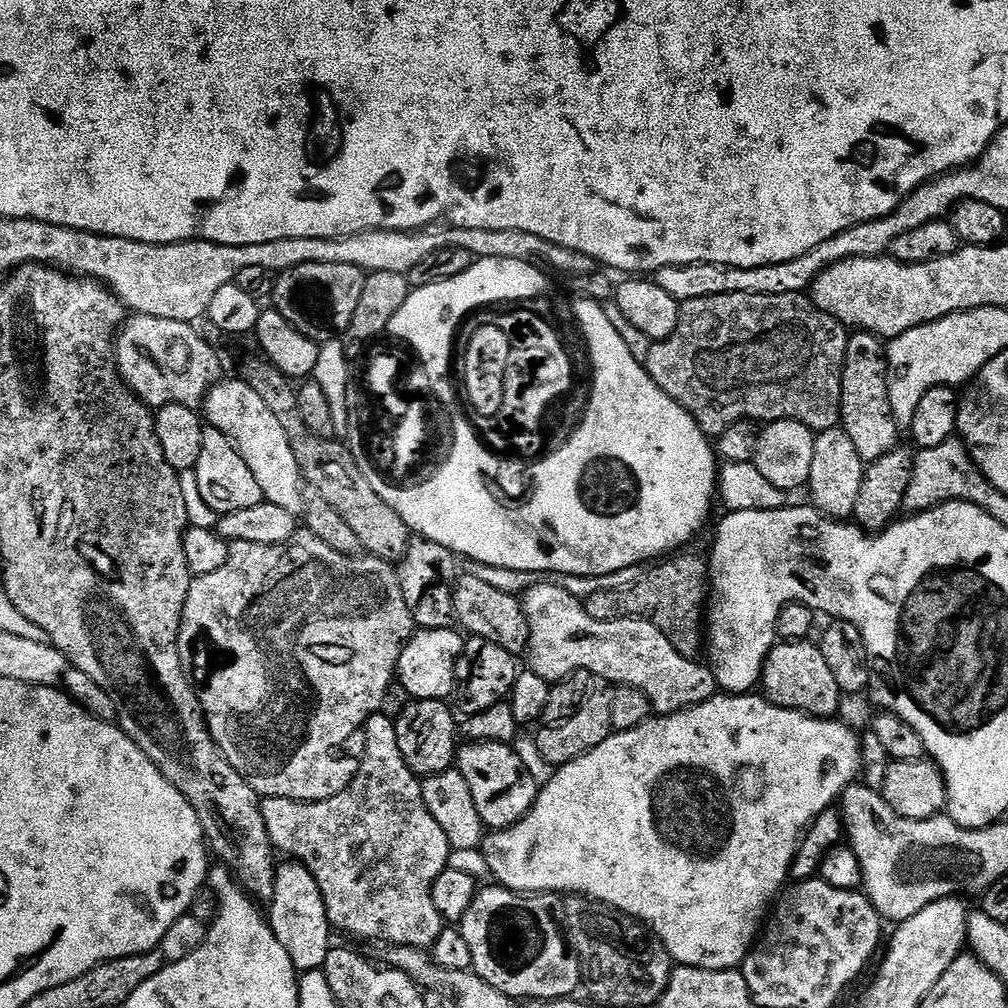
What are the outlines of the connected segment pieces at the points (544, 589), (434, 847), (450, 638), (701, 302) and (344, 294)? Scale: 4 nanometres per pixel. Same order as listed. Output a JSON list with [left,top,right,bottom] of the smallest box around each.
[[522,584,717,716],[260,714,448,949],[396,627,465,701],[646,294,850,438],[271,262,366,344]]

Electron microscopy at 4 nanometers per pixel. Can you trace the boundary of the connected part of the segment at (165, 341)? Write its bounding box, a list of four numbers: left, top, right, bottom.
[116,314,221,410]

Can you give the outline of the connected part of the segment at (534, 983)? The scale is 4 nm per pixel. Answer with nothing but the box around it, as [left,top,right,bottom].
[458,887,581,1002]

